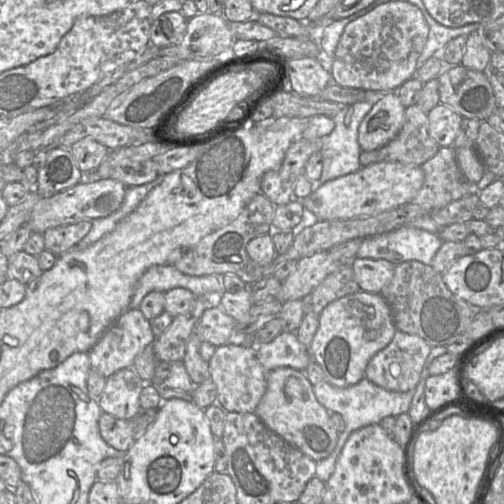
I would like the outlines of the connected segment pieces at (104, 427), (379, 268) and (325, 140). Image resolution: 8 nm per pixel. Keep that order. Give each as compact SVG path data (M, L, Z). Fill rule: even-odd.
M103 412L98 421L103 440L114 449L125 453L136 440L132 420L120 419Z
M355 257L350 265L360 289L369 293L380 294L395 270L395 265L385 259Z
M361 101L345 105L333 117L335 127L326 137L321 138L323 168L316 184L358 171L362 166L359 161L362 152L358 142L359 125L375 103Z

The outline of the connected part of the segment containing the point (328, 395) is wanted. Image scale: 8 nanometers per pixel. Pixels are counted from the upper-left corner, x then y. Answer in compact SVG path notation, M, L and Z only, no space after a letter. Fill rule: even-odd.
M366 377L349 387L337 387L324 380L313 386L313 393L318 402L324 406L327 411L339 413L344 418L346 424L344 431L339 433L336 447L332 453L325 459L316 462L315 476L324 483L328 481L334 472L335 465L341 450L347 438L353 431L361 429L370 424L379 424L385 417L397 417L402 413L407 413L414 396L414 391L388 391L380 386L377 386Z

